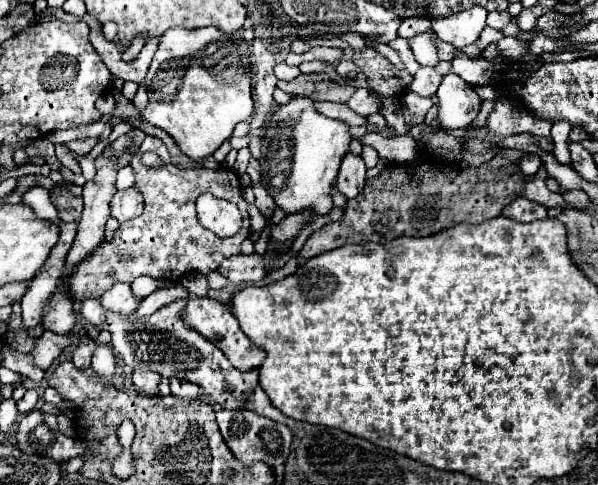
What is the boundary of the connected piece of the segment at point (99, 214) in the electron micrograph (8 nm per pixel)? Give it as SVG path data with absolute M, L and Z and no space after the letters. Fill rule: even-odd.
M107 145L103 149L103 153L99 153L95 157L95 169L97 169L97 175L95 179L87 181L85 187L83 187L83 199L85 199L85 209L83 209L83 215L79 219L79 231L77 231L77 237L73 241L73 247L69 249L69 255L67 255L67 261L65 261L65 271L63 275L67 275L67 271L71 271L71 267L75 267L73 263L79 261L83 255L89 255L101 241L103 241L103 227L105 227L105 221L109 217L109 201L113 197L113 193L117 191L115 189L115 175L117 175L117 161L115 161L115 155L111 151L111 145Z

